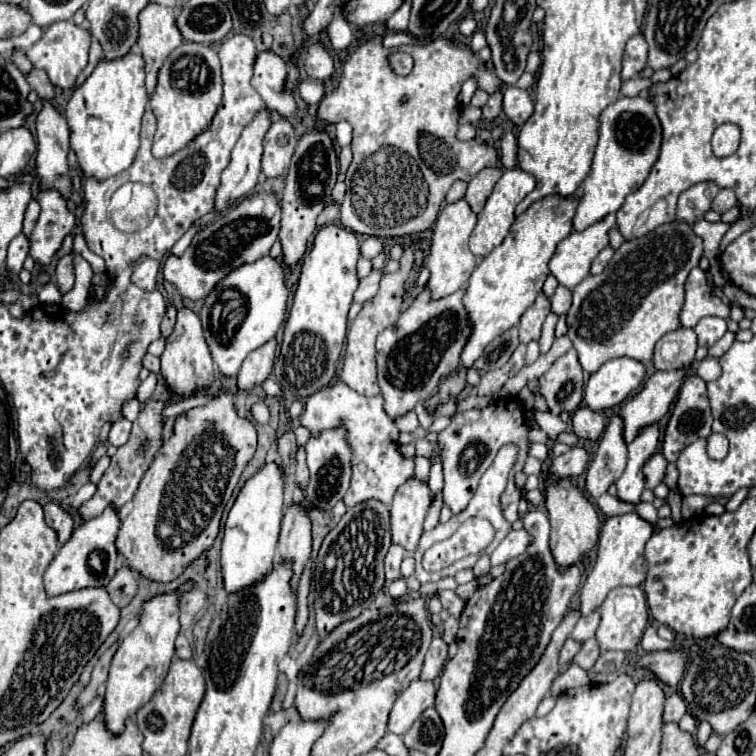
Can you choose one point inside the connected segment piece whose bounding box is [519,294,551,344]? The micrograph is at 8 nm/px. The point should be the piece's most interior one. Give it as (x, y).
(530, 326)

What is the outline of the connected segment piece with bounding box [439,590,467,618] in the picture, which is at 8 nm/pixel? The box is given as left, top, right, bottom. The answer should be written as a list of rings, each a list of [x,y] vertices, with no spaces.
[[[443,590],[441,596],[439,596],[439,600],[441,600],[443,608],[445,608],[451,616],[455,616],[455,618],[461,616],[461,612],[463,612],[463,608],[465,608],[465,604],[467,604],[467,602],[461,600],[455,592],[449,592],[449,590]]]

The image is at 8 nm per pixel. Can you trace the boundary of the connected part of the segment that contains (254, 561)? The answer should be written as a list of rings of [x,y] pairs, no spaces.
[[[265,464],[251,480],[247,480],[229,512],[221,546],[221,572],[225,590],[229,594],[257,584],[275,566],[279,524],[283,512],[283,484],[283,472],[279,464]]]

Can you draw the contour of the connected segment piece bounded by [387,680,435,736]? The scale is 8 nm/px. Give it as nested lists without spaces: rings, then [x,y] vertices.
[[[423,680],[411,682],[409,688],[403,694],[399,694],[399,698],[393,704],[387,722],[389,732],[403,736],[411,728],[411,724],[421,716],[421,712],[433,706],[433,702],[435,702],[433,682],[423,682]]]

